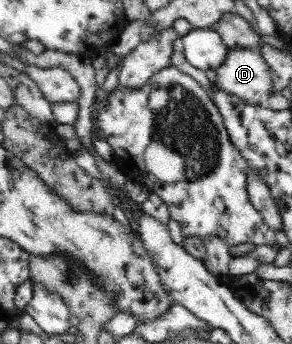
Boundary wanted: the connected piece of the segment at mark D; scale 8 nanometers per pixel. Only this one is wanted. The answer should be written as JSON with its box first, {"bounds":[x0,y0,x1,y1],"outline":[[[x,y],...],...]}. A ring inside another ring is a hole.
{"bounds":[213,50,276,104],"outline":[[[231,50],[225,63],[216,70],[216,75],[217,79],[213,82],[215,86],[250,103],[264,104],[268,96],[276,94],[271,68],[258,50]]]}

